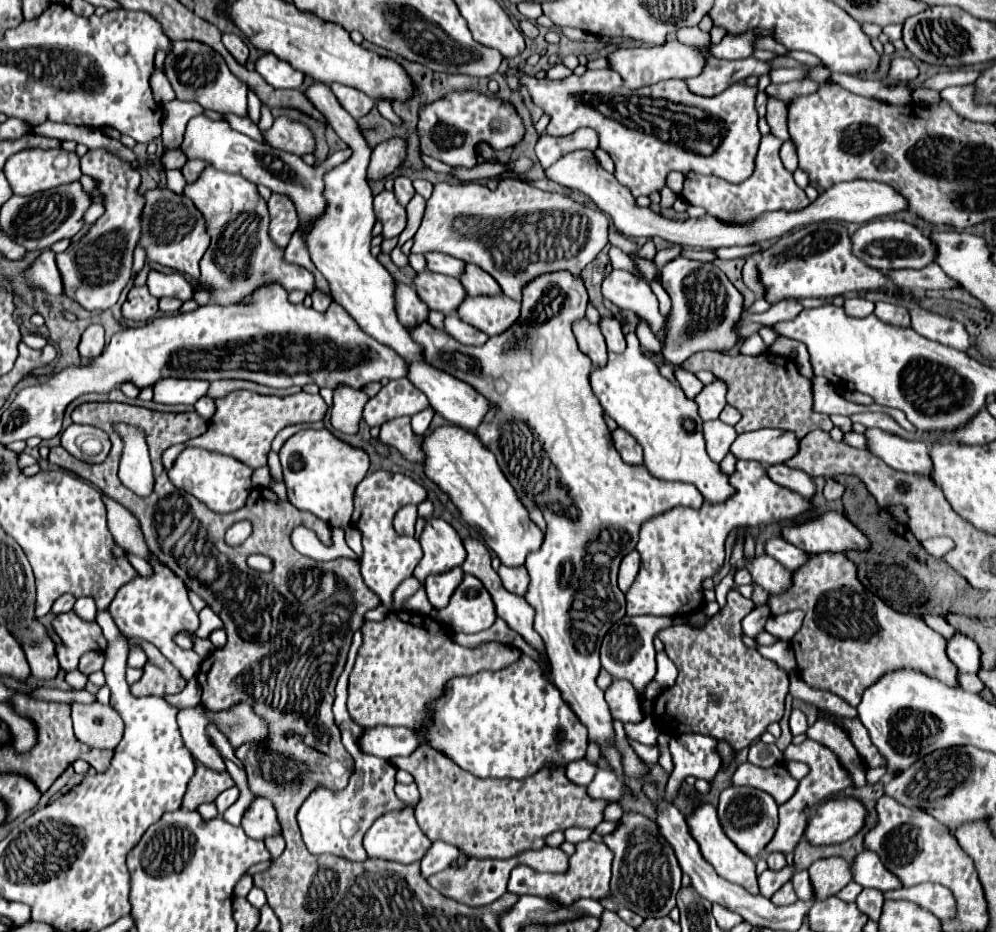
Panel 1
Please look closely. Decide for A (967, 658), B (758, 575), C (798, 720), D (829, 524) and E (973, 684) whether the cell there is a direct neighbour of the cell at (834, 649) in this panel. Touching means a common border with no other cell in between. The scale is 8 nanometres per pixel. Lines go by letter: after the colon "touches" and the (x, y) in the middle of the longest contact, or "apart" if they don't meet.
A: touches (948, 656)
B: touches (786, 588)
C: apart
D: touches (826, 551)
E: touches (956, 677)

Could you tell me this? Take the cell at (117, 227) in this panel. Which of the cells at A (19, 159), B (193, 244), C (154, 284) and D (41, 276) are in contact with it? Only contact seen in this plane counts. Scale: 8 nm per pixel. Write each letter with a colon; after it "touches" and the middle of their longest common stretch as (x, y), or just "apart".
A: touches (80, 166)
B: touches (140, 219)
C: apart
D: touches (60, 274)

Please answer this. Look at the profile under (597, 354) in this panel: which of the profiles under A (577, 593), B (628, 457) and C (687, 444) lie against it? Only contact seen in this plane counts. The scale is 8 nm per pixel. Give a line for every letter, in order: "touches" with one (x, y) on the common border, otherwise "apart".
A: touches (577, 341)
B: apart
C: touches (604, 364)

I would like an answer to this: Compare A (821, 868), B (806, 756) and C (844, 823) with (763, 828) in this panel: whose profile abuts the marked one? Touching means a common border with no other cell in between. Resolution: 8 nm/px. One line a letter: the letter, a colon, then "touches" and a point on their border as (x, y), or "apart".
A: apart
B: touches (773, 833)
C: apart

